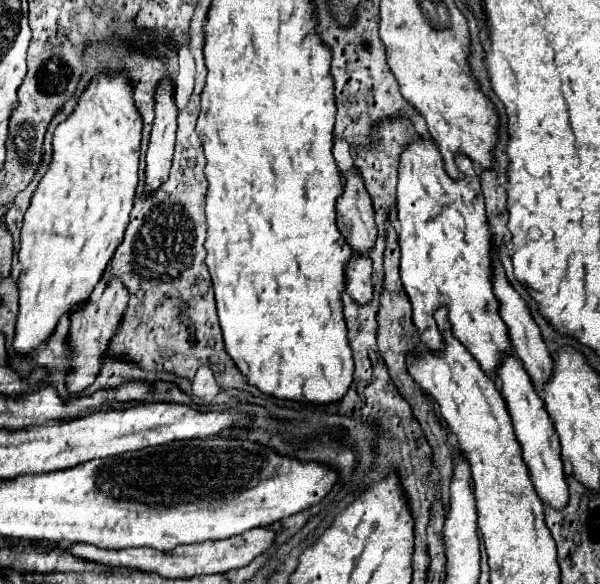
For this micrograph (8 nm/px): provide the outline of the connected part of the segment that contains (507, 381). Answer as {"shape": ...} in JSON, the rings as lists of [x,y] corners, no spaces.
{"shape":[[[510,356],[504,360],[504,364],[498,370],[498,380],[500,380],[500,394],[506,400],[506,406],[514,424],[514,432],[522,446],[522,456],[530,470],[530,480],[538,492],[538,498],[546,506],[554,510],[562,510],[568,504],[568,484],[564,478],[564,464],[560,460],[558,434],[554,430],[552,420],[548,418],[544,402],[534,390],[530,376],[526,374],[522,362],[516,356]]]}

